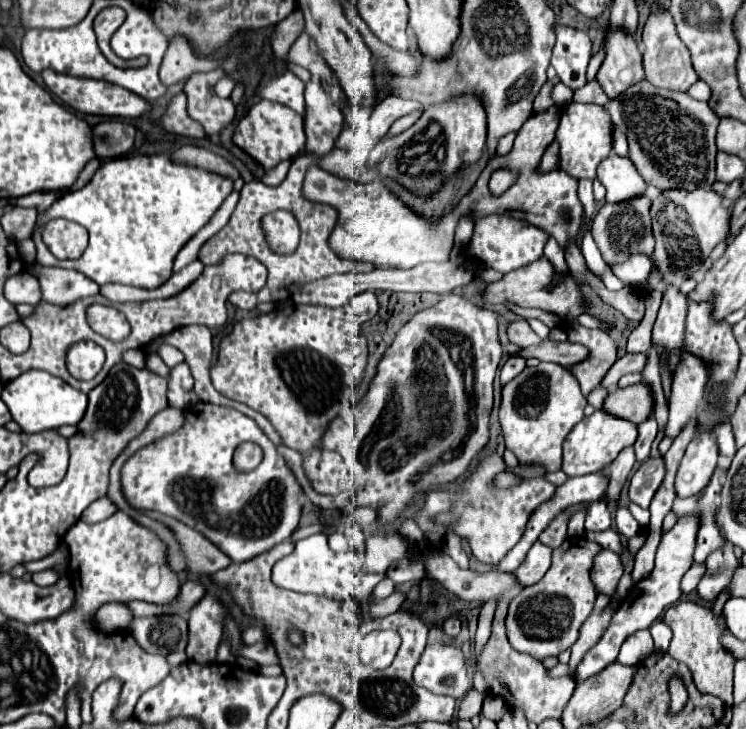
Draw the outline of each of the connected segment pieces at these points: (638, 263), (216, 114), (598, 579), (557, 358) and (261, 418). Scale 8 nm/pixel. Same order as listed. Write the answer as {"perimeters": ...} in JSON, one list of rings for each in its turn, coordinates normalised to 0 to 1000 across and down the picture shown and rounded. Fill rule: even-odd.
{"perimeters":[[[[846,350],[846,355],[840,355],[838,361],[824,361],[824,364],[816,364],[822,377],[830,380],[835,385],[838,394],[843,396],[870,396],[867,391],[867,383],[870,383],[870,374],[873,374],[873,358],[867,350]]],[[[288,95],[283,100],[259,100],[245,119],[251,130],[251,155],[256,163],[272,171],[277,188],[294,185],[315,163],[318,154],[308,134],[294,134],[286,125],[286,117],[296,108],[296,103],[299,95]]],[[[806,753],[803,761],[798,764],[798,772],[792,781],[792,794],[800,805],[800,811],[819,822],[827,811],[827,800],[830,800],[832,789],[835,789],[835,775],[832,775],[830,761],[816,753]]],[[[752,449],[739,451],[736,465],[741,465],[741,468],[728,468],[723,476],[706,476],[696,484],[698,490],[720,490],[720,492],[705,494],[708,503],[717,503],[724,495],[739,495],[739,498],[749,498],[763,506],[771,498],[779,498],[782,492],[787,492],[787,476],[782,476],[779,471],[757,468],[760,465],[757,451],[752,451]],[[749,468],[757,468],[757,471],[749,471]]],[[[251,446],[251,449],[240,449],[240,451],[235,451],[235,454],[229,454],[229,457],[224,457],[224,460],[218,460],[218,462],[213,462],[213,465],[208,465],[205,471],[200,471],[197,473],[197,481],[200,484],[210,484],[213,481],[213,476],[218,473],[218,471],[224,471],[224,473],[232,473],[232,476],[237,476],[240,481],[245,481],[245,487],[248,487],[248,492],[251,492],[251,498],[253,498],[253,503],[256,503],[256,509],[259,509],[259,520],[261,520],[261,539],[267,542],[267,547],[269,550],[275,550],[275,553],[286,553],[286,556],[304,556],[304,558],[312,558],[312,561],[318,561],[318,564],[323,564],[323,567],[328,567],[331,572],[336,572],[339,578],[345,578],[345,583],[353,588],[353,594],[369,608],[369,610],[379,610],[379,605],[377,605],[377,599],[374,599],[374,594],[369,591],[369,586],[355,575],[355,569],[350,569],[350,567],[345,567],[345,564],[339,564],[336,558],[328,558],[326,553],[318,553],[318,550],[310,550],[310,547],[304,547],[304,545],[299,545],[288,531],[286,531],[286,525],[283,525],[283,492],[286,492],[286,473],[283,473],[283,454],[277,451],[277,449],[272,449],[272,446]]]]}

